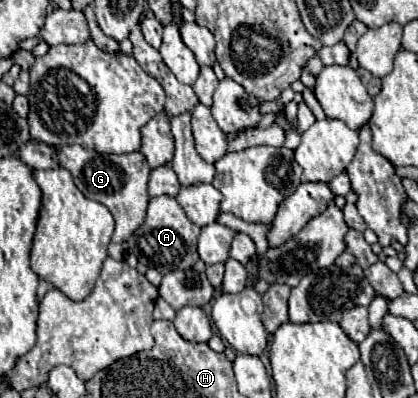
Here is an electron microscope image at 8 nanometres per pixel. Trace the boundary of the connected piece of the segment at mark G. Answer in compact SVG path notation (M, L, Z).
M53 146L53 150L55 150L53 160L71 172L73 182L83 192L83 196L105 204L113 214L115 232L111 240L125 242L145 220L145 212L149 204L147 180L151 168L147 166L147 174L145 174L145 156L141 152L99 154L95 150L85 150L81 146Z

